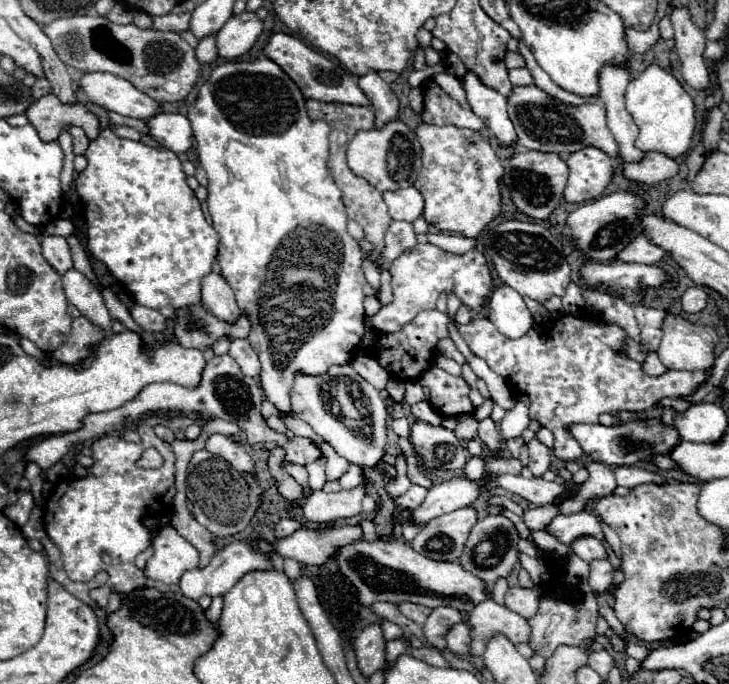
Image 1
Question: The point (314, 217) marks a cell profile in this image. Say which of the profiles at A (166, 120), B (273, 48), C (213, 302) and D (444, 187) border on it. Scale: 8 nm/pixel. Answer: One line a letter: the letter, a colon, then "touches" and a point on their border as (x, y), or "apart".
A: touches (189, 123)
B: touches (285, 73)
C: touches (233, 293)
D: apart

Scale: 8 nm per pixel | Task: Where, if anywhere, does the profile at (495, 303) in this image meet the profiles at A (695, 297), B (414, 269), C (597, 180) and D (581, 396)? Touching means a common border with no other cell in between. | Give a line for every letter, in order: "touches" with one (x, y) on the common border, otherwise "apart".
A: apart
B: touches (489, 296)
C: apart
D: touches (507, 335)

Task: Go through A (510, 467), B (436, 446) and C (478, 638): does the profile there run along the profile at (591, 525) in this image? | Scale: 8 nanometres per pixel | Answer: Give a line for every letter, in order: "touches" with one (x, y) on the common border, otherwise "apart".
A: apart
B: apart
C: apart

